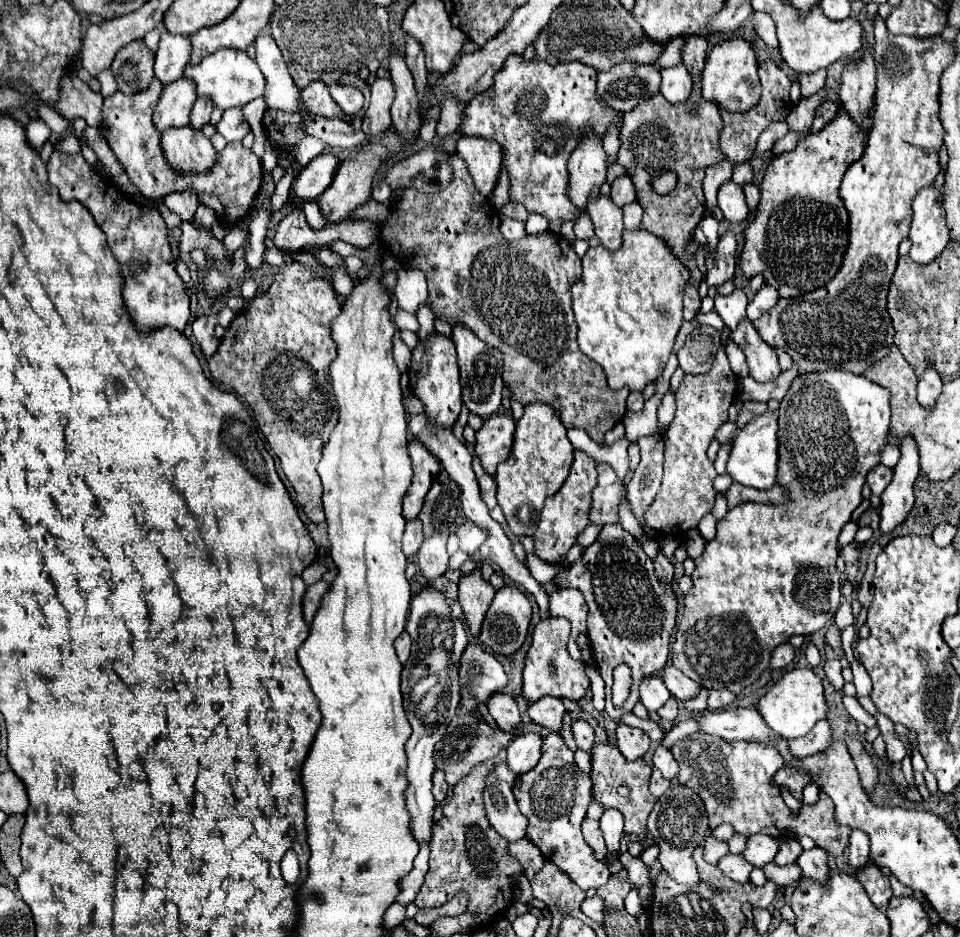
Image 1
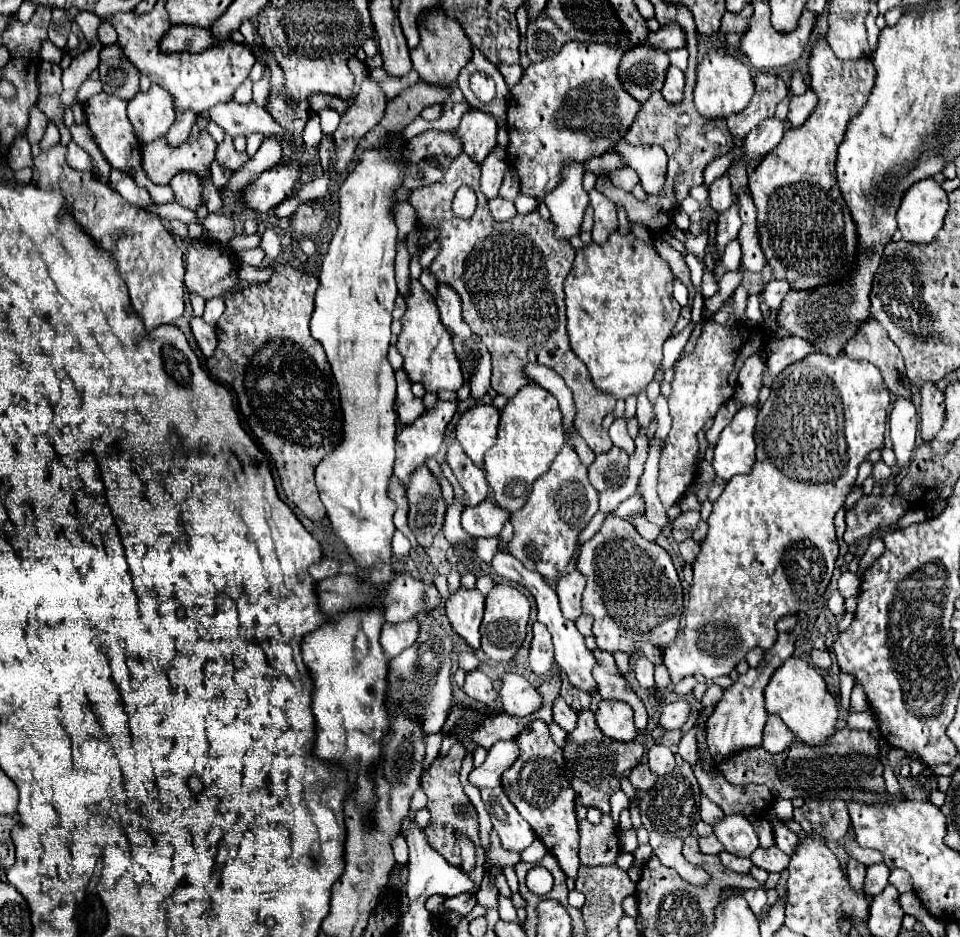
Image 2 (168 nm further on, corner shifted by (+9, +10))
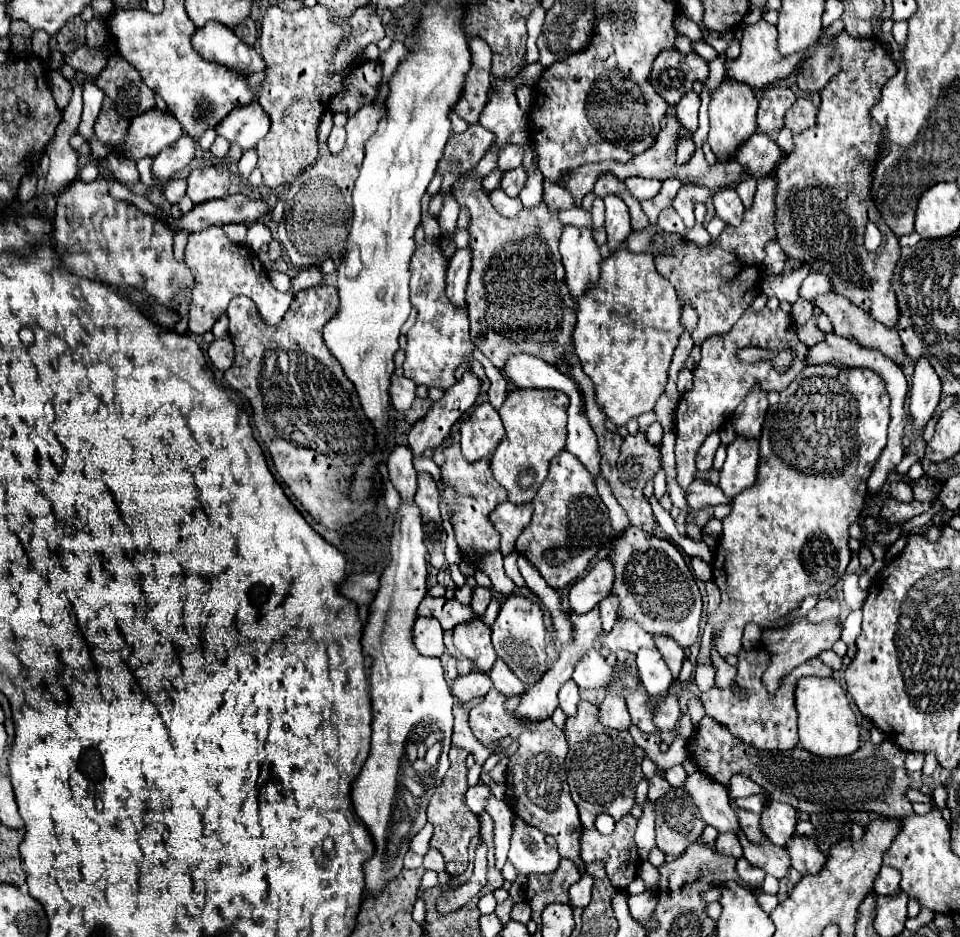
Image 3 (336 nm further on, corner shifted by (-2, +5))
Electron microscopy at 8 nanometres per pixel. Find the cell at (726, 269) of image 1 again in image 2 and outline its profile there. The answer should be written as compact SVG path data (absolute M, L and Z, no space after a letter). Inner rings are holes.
M735 200L729 210L719 214L719 220L717 220L717 250L719 250L719 254L723 254L723 248L727 242L737 238L739 228L741 228L739 200Z

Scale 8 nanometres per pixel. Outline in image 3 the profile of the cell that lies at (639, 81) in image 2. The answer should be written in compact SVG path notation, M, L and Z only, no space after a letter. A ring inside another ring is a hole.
M678 49L660 51L648 77L656 93L660 93L668 105L676 105L680 97L692 89L692 83L696 79L708 79L708 63L694 51L684 55L678 53Z

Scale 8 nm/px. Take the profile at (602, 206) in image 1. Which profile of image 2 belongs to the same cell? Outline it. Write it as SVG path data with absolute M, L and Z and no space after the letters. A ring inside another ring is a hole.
M599 190L589 192L591 206L595 208L595 226L593 226L593 242L605 244L607 238L617 230L617 206L605 198Z

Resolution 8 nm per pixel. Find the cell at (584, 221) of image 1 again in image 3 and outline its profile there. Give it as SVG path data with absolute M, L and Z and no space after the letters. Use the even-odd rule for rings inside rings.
M602 197L594 199L594 207L590 213L592 213L594 229L602 229L604 227L604 201L602 201Z

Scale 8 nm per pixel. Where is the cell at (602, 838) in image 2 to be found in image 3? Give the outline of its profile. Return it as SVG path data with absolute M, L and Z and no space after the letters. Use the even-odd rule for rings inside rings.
M624 815L624 819L616 821L616 829L610 835L602 835L598 829L584 829L582 833L582 861L586 865L592 861L602 861L610 881L622 889L634 881L640 865L634 829L636 819L632 815Z

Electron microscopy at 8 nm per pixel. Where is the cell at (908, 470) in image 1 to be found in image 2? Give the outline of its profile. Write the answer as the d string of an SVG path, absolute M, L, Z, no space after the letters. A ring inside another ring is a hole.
M899 396L895 400L889 416L889 426L891 426L891 440L893 440L897 464L899 468L907 466L917 444L915 438L917 438L917 426L919 426L917 406L913 404L911 398Z

